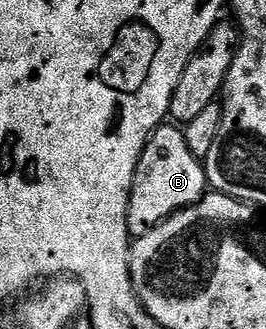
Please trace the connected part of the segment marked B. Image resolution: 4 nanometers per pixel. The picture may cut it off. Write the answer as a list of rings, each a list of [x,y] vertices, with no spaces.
[[[176,125],[168,126],[160,126],[149,137],[146,149],[142,149],[142,157],[134,173],[134,185],[130,193],[129,236],[145,235],[171,215],[177,215],[182,208],[199,203],[209,190],[204,164],[194,157],[194,153],[190,153],[190,145],[186,145],[183,130]]]

